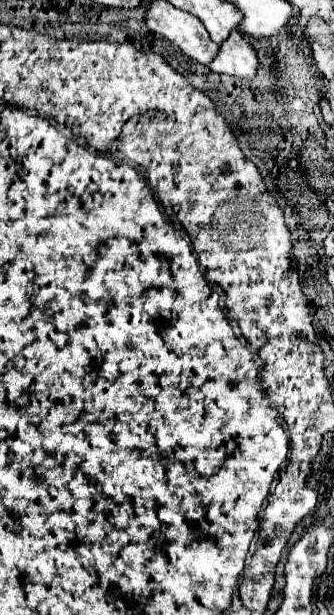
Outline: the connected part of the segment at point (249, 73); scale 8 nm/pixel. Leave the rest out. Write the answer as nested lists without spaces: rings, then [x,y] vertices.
[[[233,31],[231,37],[221,45],[219,55],[211,61],[209,69],[223,75],[235,75],[241,79],[253,79],[257,75],[257,51],[247,43],[239,31]]]

